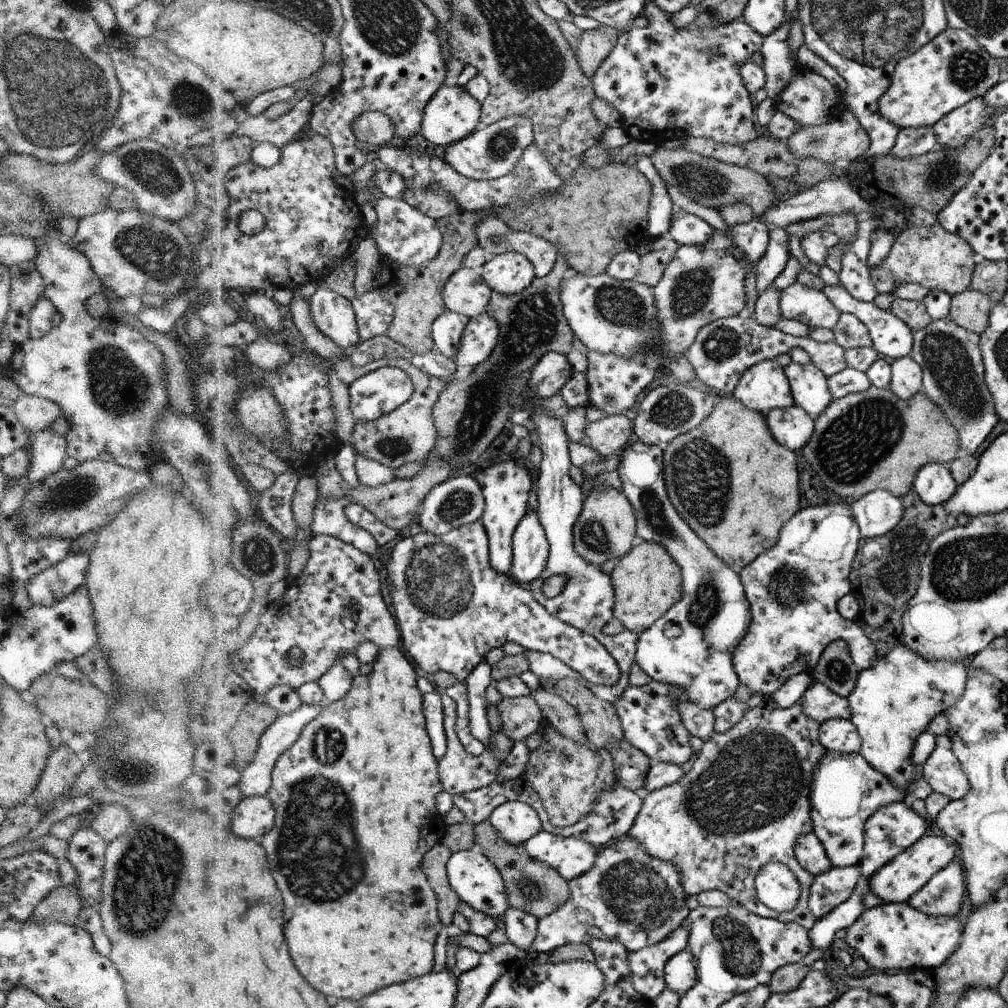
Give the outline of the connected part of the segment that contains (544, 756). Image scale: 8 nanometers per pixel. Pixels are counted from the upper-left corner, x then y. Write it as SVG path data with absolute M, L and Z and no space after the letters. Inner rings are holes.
M543 720L538 730L526 738L525 743L530 752L523 781L530 783L538 793L554 826L570 826L580 822L590 812L594 812L602 795L617 786L616 766L611 751L598 748L590 740L582 744L570 740Z

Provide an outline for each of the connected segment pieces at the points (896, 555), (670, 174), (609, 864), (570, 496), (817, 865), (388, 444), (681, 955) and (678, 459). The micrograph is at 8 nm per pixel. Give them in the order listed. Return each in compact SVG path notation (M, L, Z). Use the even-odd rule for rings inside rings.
M914 490L903 496L903 505L902 520L888 534L861 539L860 550L854 559L850 576L850 593L860 602L860 614L855 621L861 628L866 628L866 636L876 646L878 659L886 656L889 650L902 642L900 636L904 622L900 622L900 618L904 618L905 612L909 610L906 608L908 600L913 598L921 582L922 556L926 556L929 551L929 543L946 530L948 510L945 505L930 506ZM894 630L898 630L898 634L892 636Z
M658 146L658 150L651 156L651 161L667 184L678 188L684 196L688 196L700 206L714 208L720 212L726 206L748 204L752 209L753 218L759 220L760 216L777 202L768 177L750 168L720 162L690 150L670 150L663 146Z
M628 836L603 846L597 864L592 870L577 879L570 880L570 892L573 894L570 895L568 902L557 908L552 915L538 919L536 938L530 944L529 952L552 953L569 942L587 944L588 935L616 940L629 952L638 952L652 944L664 943L673 932L688 921L691 911L686 903L689 894L685 892L677 865L672 864L670 860L660 860L650 856L650 852L646 852L646 848L638 844L638 840L632 840Z
M524 378L518 381L517 392L513 404L515 408L522 408L530 414L530 420L534 424L534 430L538 434L540 450L542 450L542 460L539 472L536 474L535 490L537 491L538 507L535 509L538 516L541 517L542 525L549 539L549 560L545 570L536 580L528 584L533 596L553 613L560 620L565 621L574 628L579 628L583 633L589 633L590 636L597 639L605 645L613 655L614 660L620 665L621 674L618 682L612 686L596 685L591 686L594 694L610 704L616 704L622 700L628 684L628 670L634 664L634 652L636 652L638 634L623 633L616 636L604 634L604 626L612 620L614 616L616 594L613 578L606 574L600 568L600 565L590 564L584 556L578 553L574 541L573 528L584 510L584 496L582 490L570 477L568 470L572 463L572 457L569 455L570 441L565 431L564 420L548 416L546 412L540 412L538 402L540 398L526 386ZM560 574L568 578L562 591L554 598L547 598L542 591L542 584L546 578Z
M810 832L797 840L796 855L805 869L812 873L814 878L824 872L828 872L833 865L830 864L829 856L826 856L822 841Z
M402 357L372 360L368 366L358 366L351 359L337 360L332 369L336 371L338 378L342 378L344 383L351 386L363 376L386 366L400 367L410 374L415 384L413 397L392 414L387 414L376 421L360 421L355 428L352 445L358 454L362 454L366 458L372 458L372 460L381 462L393 469L398 469L410 463L426 463L438 448L441 429L438 428L437 422L437 404L441 402L442 395L445 394L449 382L424 372L412 361Z
M687 948L673 955L665 966L665 984L678 996L685 995L697 983L697 959Z
M732 394L717 397L713 414L693 431L677 436L664 452L665 485L674 508L685 520L690 520L690 528L694 528L694 532L698 532L698 536L702 536L706 544L722 548L717 555L730 565L730 568L736 564L745 569L758 556L774 548L781 536L780 532L784 530L784 522L788 522L800 508L800 476L796 466L796 454L782 445L773 432L770 432L768 417L754 412L754 409L746 408L746 405ZM716 532L732 532L738 542L730 540L730 534L724 536Z

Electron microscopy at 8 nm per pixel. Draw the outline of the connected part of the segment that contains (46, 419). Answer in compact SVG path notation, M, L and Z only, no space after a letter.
M21 394L13 404L17 419L29 430L32 436L49 427L59 414L60 406L46 397Z

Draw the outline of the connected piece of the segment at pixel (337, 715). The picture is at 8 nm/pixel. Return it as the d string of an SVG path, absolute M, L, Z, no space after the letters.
M402 646L380 650L374 662L374 670L368 675L357 675L350 694L344 700L326 705L322 714L306 726L300 740L282 755L274 769L273 785L268 794L277 806L278 820L274 830L264 838L264 844L270 852L270 862L274 864L274 876L278 876L282 892L286 892L286 918L290 920L286 936L290 940L290 950L310 984L314 984L314 988L320 992L336 998L362 1000L393 984L432 973L437 964L437 940L446 928L440 910L441 897L430 884L423 867L426 854L443 842L447 835L448 826L438 810L438 796L444 792L445 784L441 777L441 760L434 754L429 732L425 693L418 686L420 676L409 659L402 652Z

